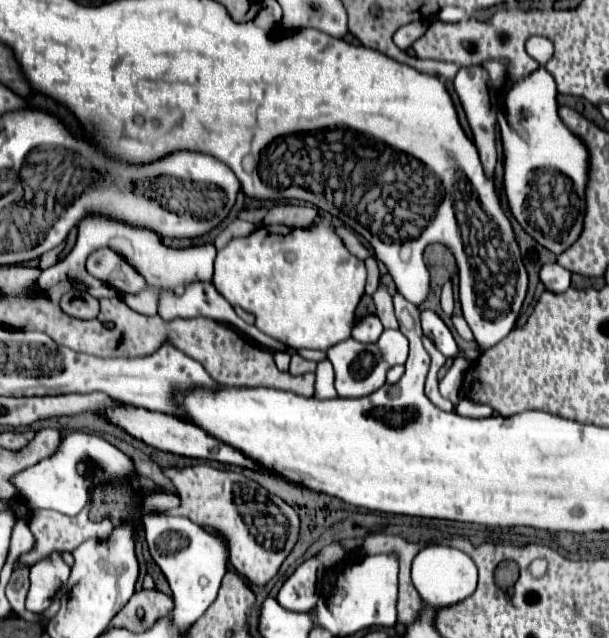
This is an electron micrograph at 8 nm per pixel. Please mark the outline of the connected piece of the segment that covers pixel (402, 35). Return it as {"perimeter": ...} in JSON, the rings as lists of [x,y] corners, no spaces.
{"perimeter":[[[416,21],[416,23],[408,23],[404,27],[400,27],[396,33],[394,33],[394,43],[398,49],[402,51],[408,51],[412,47],[412,43],[422,37],[426,31],[426,25],[422,21]]]}

